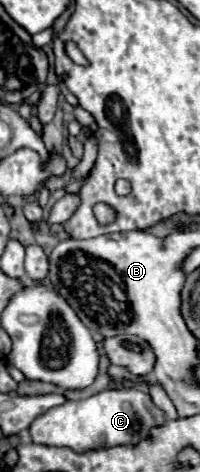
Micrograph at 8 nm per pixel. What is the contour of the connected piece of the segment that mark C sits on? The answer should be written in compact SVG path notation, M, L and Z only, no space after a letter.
M122 387L122 389L104 389L88 399L80 399L80 401L64 401L64 405L52 407L46 413L42 413L40 417L36 417L30 425L30 435L32 441L38 445L46 445L46 447L68 447L74 453L88 453L92 449L110 449L116 445L138 445L140 441L150 437L150 431L156 425L164 425L166 417L164 411L158 409L152 401L152 397L136 387Z

